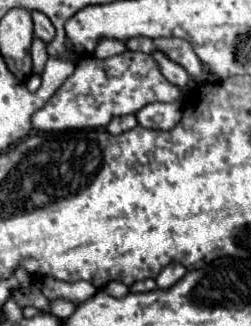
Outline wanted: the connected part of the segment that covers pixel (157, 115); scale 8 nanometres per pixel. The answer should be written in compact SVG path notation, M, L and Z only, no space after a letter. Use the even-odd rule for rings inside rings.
M153 102L141 108L135 116L143 128L171 130L181 120L181 102Z

